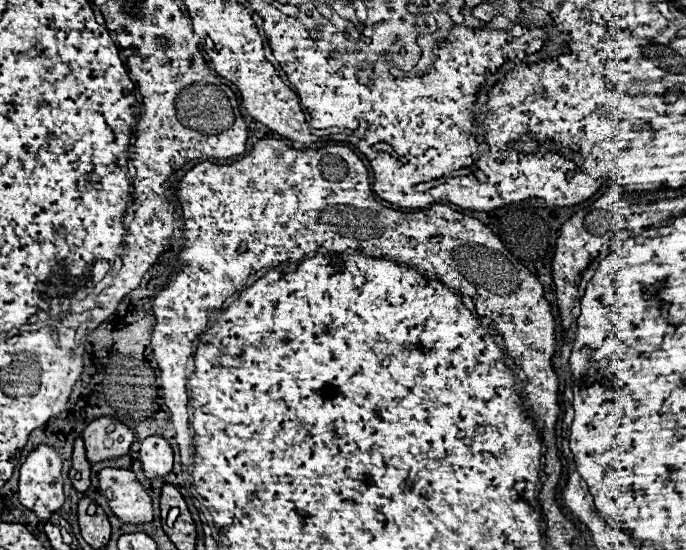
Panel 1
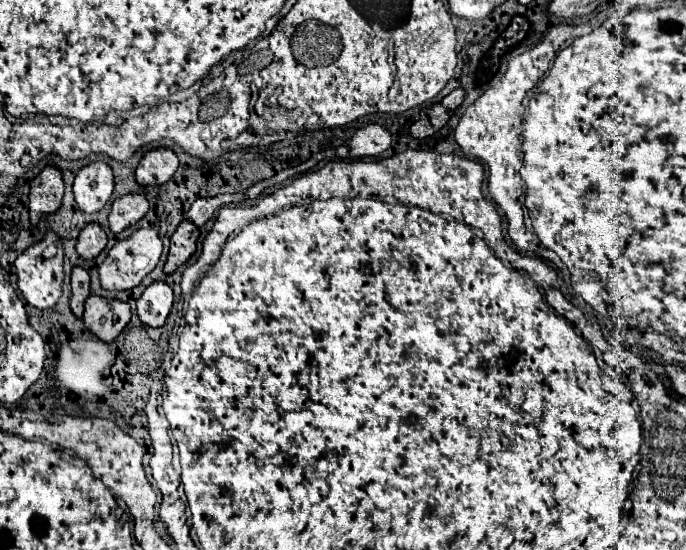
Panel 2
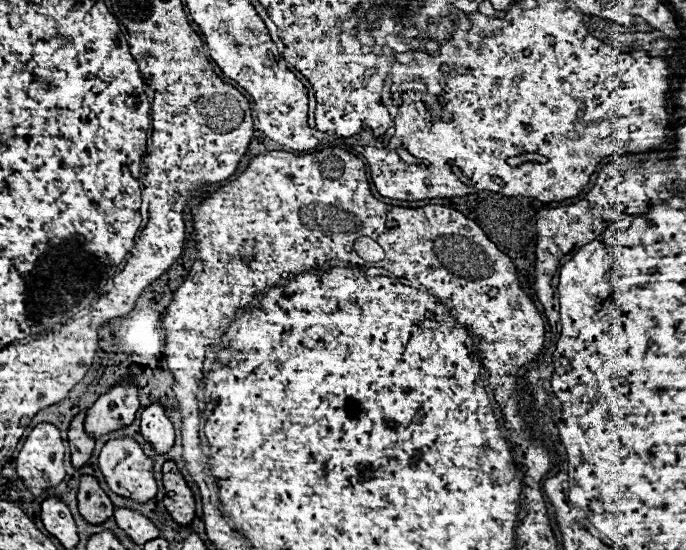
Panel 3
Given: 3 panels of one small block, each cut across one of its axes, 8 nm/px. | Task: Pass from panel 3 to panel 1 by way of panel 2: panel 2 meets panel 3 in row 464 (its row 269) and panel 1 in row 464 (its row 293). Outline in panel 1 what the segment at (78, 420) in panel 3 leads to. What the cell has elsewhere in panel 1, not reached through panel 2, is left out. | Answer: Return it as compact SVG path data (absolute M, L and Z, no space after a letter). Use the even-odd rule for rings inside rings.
M82 436L74 440L74 454L72 454L72 468L70 468L70 480L72 486L78 492L86 492L90 486L90 462L84 454L84 442Z

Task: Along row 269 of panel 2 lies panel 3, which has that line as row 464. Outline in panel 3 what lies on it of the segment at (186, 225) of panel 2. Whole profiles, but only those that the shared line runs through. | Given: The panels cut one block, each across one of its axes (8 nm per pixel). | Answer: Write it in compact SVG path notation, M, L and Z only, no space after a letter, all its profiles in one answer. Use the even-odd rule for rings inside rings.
M168 460L162 466L162 474L166 488L166 498L164 498L166 510L180 526L188 526L194 518L194 494L174 460Z

